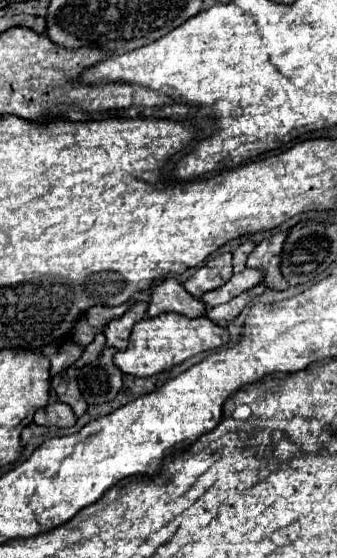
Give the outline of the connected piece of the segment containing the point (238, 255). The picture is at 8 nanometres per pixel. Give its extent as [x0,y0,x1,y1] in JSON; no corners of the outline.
[233,241,253,273]

